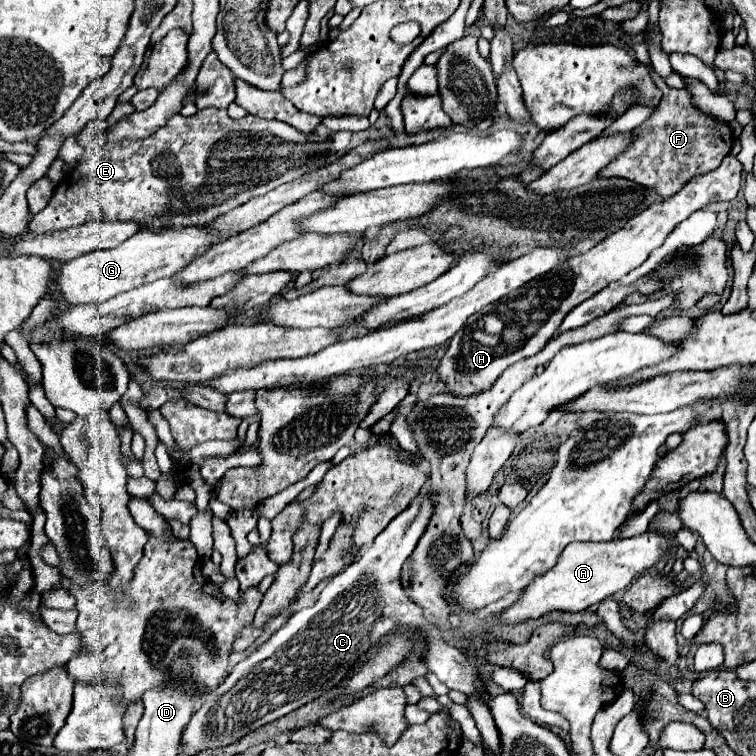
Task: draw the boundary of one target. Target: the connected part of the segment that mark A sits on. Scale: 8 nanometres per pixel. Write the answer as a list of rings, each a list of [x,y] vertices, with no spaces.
[[[645,532],[633,538],[625,538],[625,540],[609,540],[609,542],[573,542],[565,548],[565,552],[561,552],[559,562],[545,572],[543,576],[537,576],[537,580],[533,580],[533,584],[527,586],[525,596],[521,596],[513,606],[509,606],[503,614],[505,622],[519,622],[525,618],[541,618],[547,612],[553,610],[563,610],[563,612],[579,612],[585,610],[593,604],[599,604],[601,600],[613,596],[619,590],[625,590],[633,578],[645,574],[649,568],[653,568],[655,564],[659,564],[667,554],[669,554],[669,540],[657,532]]]

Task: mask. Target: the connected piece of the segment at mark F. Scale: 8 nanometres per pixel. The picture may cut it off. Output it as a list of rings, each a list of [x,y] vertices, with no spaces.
[[[649,66],[651,78],[661,88],[663,98],[655,114],[637,128],[637,140],[633,148],[619,156],[601,172],[601,176],[621,176],[629,178],[645,188],[655,190],[663,198],[673,196],[689,176],[697,176],[697,172],[709,172],[721,164],[721,160],[731,152],[735,136],[729,122],[715,120],[713,116],[703,114],[691,100],[689,90],[669,88],[665,80]]]

